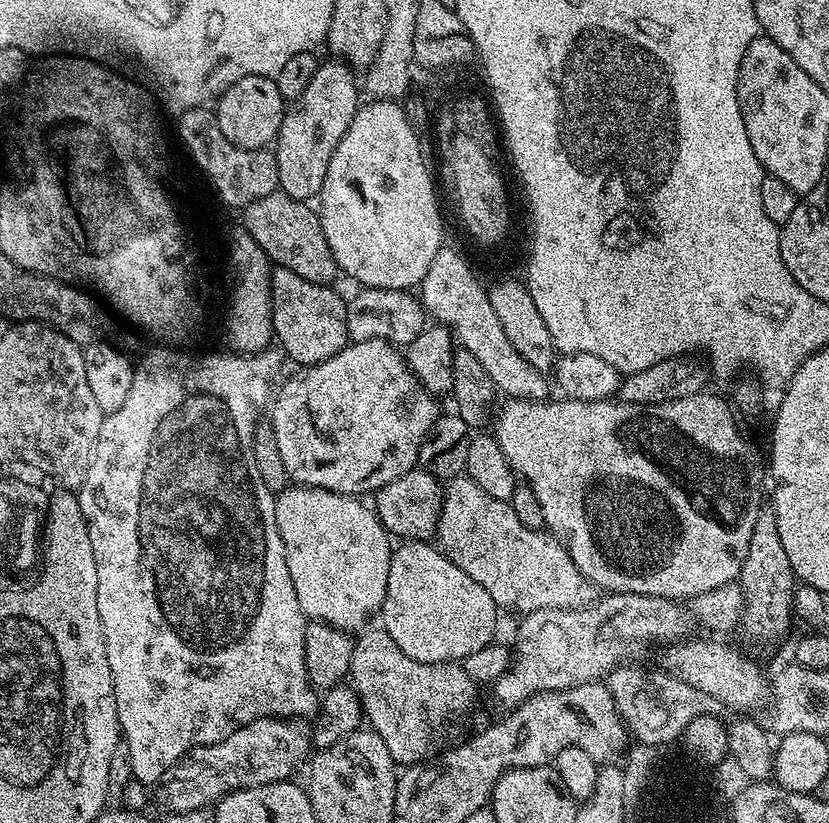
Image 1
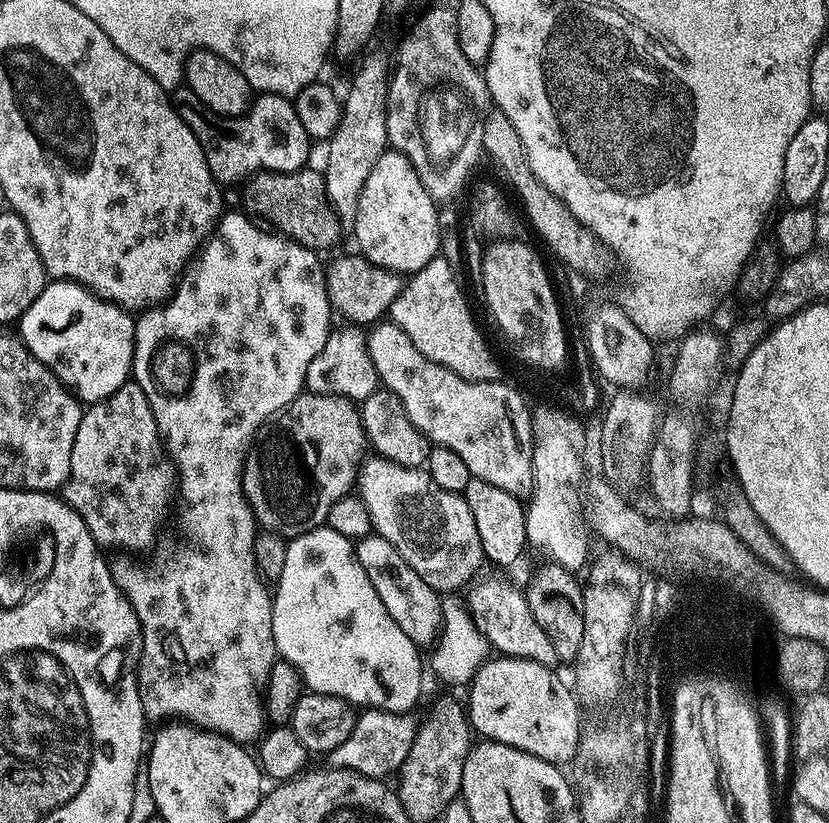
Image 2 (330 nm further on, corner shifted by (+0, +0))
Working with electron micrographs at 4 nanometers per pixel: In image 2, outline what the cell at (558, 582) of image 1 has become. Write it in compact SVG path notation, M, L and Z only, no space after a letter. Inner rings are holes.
M383 458L365 459L363 463L361 463L360 471L358 473L358 495L360 501L364 503L370 514L375 535L386 538L386 542L390 542L390 546L394 546L394 550L398 550L398 554L402 554L402 558L406 558L406 562L410 567L413 568L434 591L441 594L455 593L457 590L460 590L456 588L462 587L463 584L466 584L465 586L471 585L474 580L472 579L472 575L474 575L480 567L485 567L486 559L484 557L484 551L482 550L482 538L478 538L478 526L474 526L474 514L470 514L470 506L466 506L466 502L461 493L442 490L442 486L438 486L438 482L434 482L430 478L430 474L424 468L398 466L394 462L390 462Z

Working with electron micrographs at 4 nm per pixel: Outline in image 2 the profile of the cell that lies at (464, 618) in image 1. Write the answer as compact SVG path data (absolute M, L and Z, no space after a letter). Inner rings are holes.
M369 534L355 541L354 547L362 570L366 570L366 578L374 582L374 590L378 590L378 598L382 598L382 606L390 610L390 618L394 618L394 622L402 626L406 638L410 638L418 646L425 646L424 644L428 643L431 645L439 637L442 627L441 593L434 591L410 567L406 558L402 558L402 554L398 554L398 550L394 550L394 546L386 542L386 538Z

